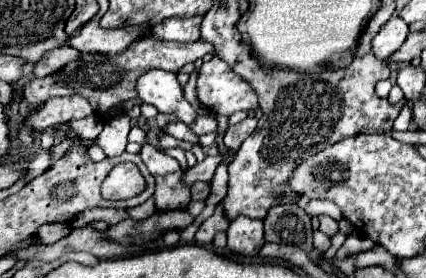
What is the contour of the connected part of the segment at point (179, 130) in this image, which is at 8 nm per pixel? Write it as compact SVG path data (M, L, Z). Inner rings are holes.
M171 121L171 123L167 123L167 125L163 127L163 131L165 131L167 135L177 137L177 139L185 139L185 141L197 143L197 135L193 135L191 129L189 129L185 123L181 123L181 121Z

